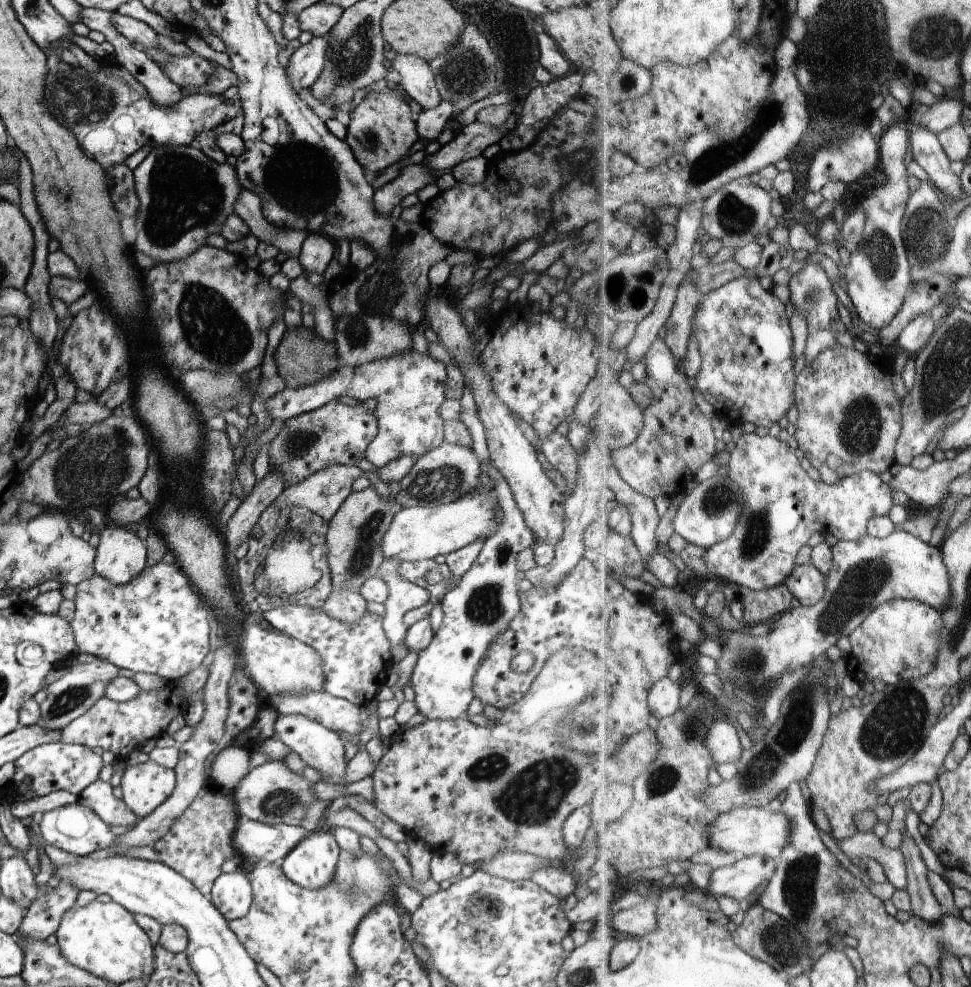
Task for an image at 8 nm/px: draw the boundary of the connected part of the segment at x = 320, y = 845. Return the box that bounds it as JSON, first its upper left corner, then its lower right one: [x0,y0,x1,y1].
[281,830,339,889]

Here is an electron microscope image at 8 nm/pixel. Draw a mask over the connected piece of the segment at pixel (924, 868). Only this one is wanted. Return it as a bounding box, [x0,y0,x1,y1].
[901,834,948,921]

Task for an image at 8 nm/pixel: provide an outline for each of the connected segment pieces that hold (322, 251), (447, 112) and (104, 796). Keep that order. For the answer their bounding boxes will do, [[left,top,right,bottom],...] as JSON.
[[298,232,336,274],[416,101,456,143],[77,778,136,826]]

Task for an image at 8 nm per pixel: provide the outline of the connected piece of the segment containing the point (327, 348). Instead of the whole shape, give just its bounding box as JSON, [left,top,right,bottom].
[275,326,341,389]

